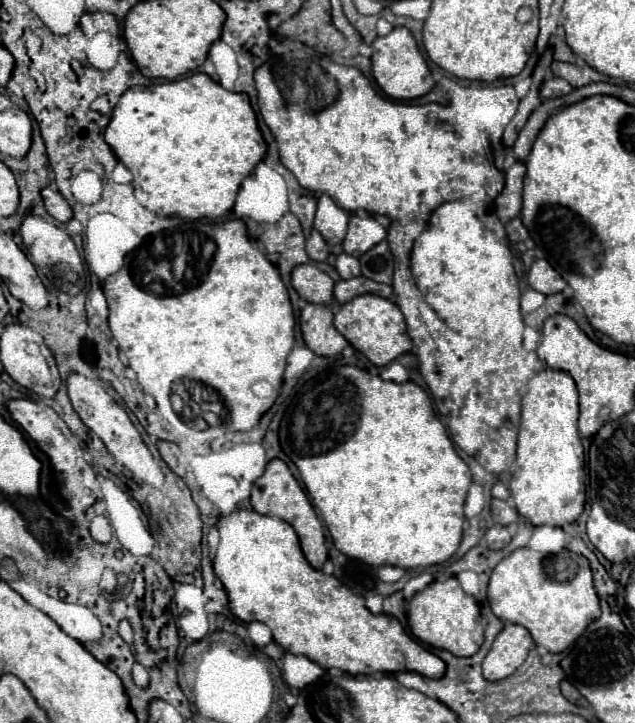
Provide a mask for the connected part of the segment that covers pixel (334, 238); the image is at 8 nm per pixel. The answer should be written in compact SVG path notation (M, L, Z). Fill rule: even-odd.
M322 194L318 198L316 206L316 216L314 216L314 228L322 234L322 238L332 246L340 244L342 238L346 236L346 226L348 226L348 212L340 208L328 194Z

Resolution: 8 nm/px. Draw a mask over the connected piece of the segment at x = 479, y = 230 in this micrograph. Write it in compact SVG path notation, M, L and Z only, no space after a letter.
M470 198L444 202L432 210L428 228L412 246L410 270L426 302L452 330L488 342L520 346L524 324L512 252L486 228Z

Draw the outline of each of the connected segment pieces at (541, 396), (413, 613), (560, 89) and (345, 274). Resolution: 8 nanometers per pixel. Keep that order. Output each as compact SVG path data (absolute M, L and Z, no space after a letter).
M538 372L522 400L516 468L508 484L518 516L532 526L562 528L576 522L584 510L584 448L576 420L578 394L574 380L566 372Z
M456 578L444 582L432 582L422 592L414 594L408 603L407 620L410 633L424 644L440 650L448 650L454 656L474 656L484 642L480 626L480 608L472 596L468 596Z
M550 76L540 84L540 98L544 98L544 100L554 98L554 96L562 96L568 92L572 92L572 86L564 78L558 78L558 76Z
M338 254L336 256L336 270L342 278L352 278L360 274L360 266L358 266L358 258L350 256L350 254Z

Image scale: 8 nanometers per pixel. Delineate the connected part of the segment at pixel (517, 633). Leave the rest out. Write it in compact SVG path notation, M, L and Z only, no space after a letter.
M506 624L504 630L496 636L490 652L482 662L484 680L498 682L514 674L524 664L530 644L532 640L526 628L516 624Z

